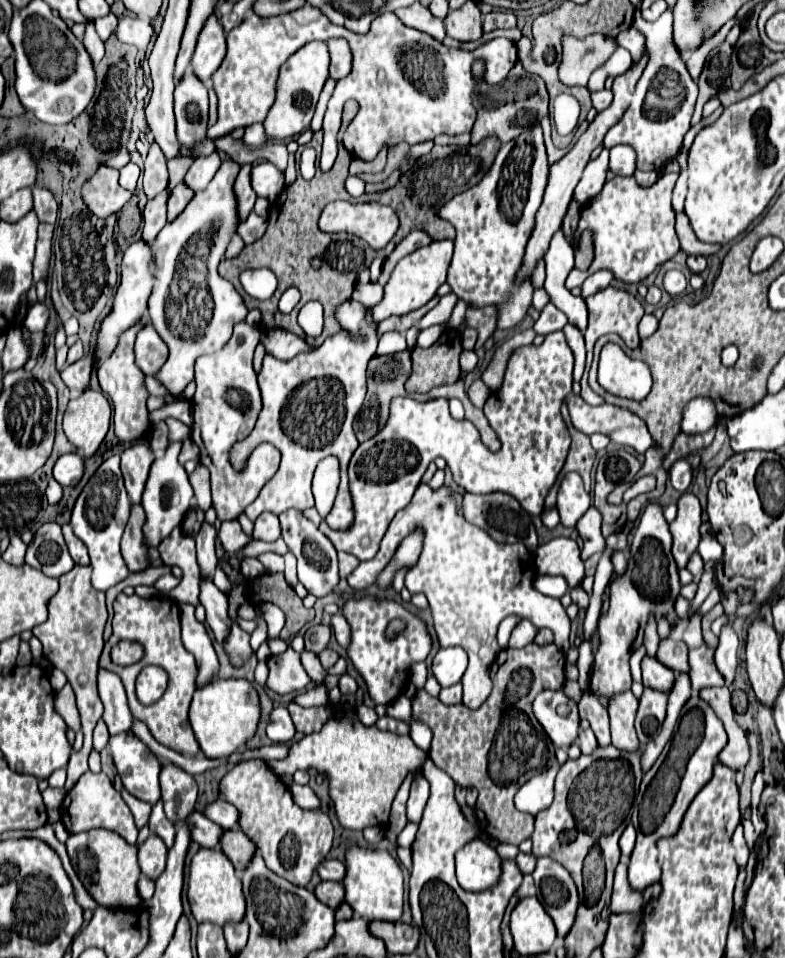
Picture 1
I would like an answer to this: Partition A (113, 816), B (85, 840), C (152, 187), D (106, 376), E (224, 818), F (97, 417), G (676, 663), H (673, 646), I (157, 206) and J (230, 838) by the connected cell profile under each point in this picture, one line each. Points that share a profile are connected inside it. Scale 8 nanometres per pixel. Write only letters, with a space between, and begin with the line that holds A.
A
B
C
D
E
F
G H
I
J

